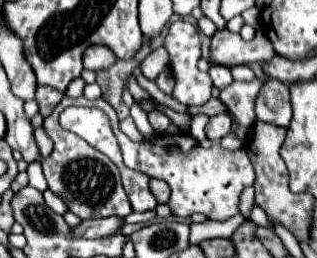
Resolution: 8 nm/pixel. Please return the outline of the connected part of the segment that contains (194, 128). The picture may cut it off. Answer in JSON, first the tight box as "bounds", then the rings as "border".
{"bounds":[189,114,209,142],"border":[[[198,114],[192,118],[189,133],[196,139],[196,141],[201,142],[206,138],[205,127],[208,121],[209,117],[205,114]]]}

